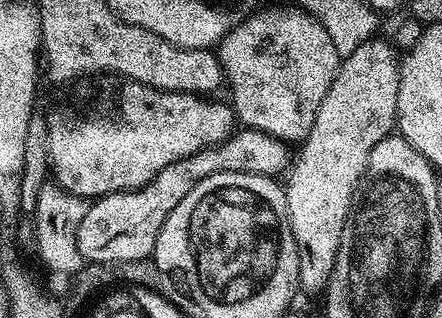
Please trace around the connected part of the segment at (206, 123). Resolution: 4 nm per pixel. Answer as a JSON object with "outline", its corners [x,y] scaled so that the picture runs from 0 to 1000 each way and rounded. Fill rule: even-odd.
{"outline":[[[283,255],[271,264],[258,286],[247,286],[240,299],[219,299],[213,311],[192,311],[186,324],[156,324],[149,336],[120,336],[111,352],[97,362],[104,406],[104,506],[109,513],[109,547],[127,585],[138,588],[161,613],[174,613],[176,623],[208,632],[226,626],[233,613],[269,607],[271,601],[303,601],[324,582],[333,582],[369,531],[400,506],[414,506],[416,497],[432,494],[468,469],[484,462],[491,450],[502,450],[518,437],[532,412],[532,365],[525,333],[516,321],[498,324],[491,305],[457,305],[452,299],[425,299],[412,286],[362,286],[348,274],[335,274],[321,261]]]}

